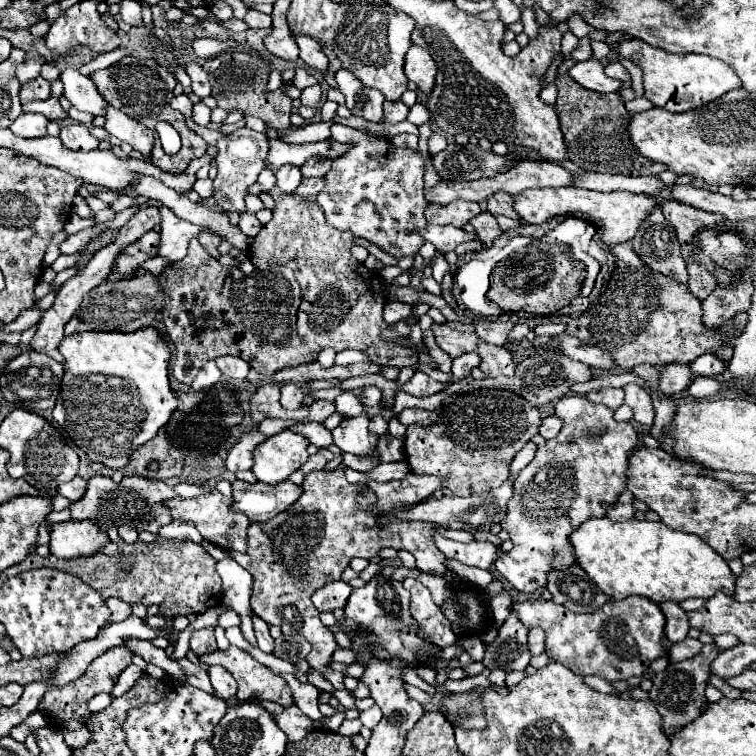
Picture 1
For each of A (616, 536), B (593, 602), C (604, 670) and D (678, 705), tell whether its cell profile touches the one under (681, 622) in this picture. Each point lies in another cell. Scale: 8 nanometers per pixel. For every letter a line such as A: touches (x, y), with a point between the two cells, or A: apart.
A: touches (669, 600)
B: apart
C: touches (665, 620)
D: apart

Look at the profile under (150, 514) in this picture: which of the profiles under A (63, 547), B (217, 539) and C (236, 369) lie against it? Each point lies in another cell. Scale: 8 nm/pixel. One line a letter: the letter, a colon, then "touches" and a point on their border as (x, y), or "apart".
A: touches (91, 523)
B: touches (168, 505)
C: apart

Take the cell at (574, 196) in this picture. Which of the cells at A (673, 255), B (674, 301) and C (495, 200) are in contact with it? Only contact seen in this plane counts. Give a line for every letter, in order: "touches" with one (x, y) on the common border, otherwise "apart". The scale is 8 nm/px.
A: touches (642, 221)
B: touches (619, 242)
C: touches (514, 209)

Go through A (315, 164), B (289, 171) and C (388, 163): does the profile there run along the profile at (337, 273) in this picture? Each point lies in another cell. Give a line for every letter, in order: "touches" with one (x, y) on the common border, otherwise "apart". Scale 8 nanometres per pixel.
A: touches (313, 176)
B: touches (291, 190)
C: touches (324, 215)

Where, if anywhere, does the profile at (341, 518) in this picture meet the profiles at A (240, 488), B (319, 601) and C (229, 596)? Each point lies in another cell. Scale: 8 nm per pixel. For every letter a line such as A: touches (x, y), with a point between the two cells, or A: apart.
A: touches (282, 511)
B: touches (316, 591)
C: touches (252, 579)

